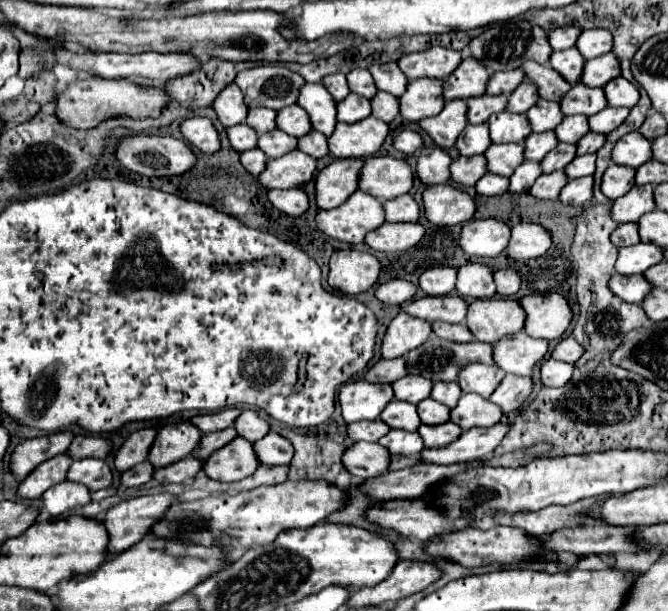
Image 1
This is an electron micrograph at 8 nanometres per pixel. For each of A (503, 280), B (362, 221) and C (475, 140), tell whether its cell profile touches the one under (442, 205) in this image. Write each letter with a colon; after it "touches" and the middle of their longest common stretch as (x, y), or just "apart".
A: apart
B: apart
C: apart

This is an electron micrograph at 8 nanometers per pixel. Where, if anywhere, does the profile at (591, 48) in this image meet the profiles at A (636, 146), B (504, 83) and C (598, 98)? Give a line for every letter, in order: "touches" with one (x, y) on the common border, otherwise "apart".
A: apart
B: apart
C: apart

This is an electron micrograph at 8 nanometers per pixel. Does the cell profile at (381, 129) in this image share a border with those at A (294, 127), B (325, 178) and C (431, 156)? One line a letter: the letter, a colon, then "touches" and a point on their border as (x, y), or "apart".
A: apart
B: touches (350, 157)
C: apart

